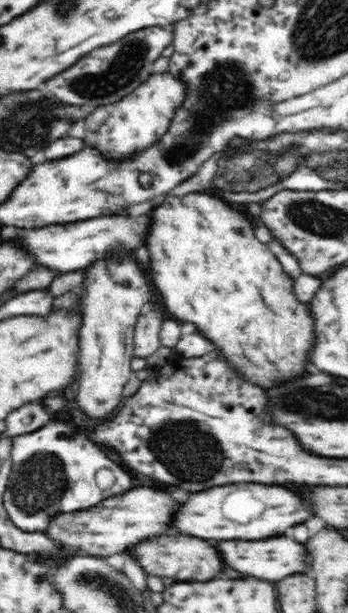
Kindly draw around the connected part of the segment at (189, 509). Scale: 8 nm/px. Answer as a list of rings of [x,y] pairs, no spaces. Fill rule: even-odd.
[[[235,483],[235,485],[221,485],[211,487],[205,491],[189,493],[189,499],[181,503],[177,509],[177,515],[173,517],[173,527],[177,527],[181,533],[201,537],[201,539],[267,539],[273,535],[283,535],[285,529],[307,521],[313,513],[309,503],[305,503],[297,491],[285,489],[285,487],[273,487],[273,485],[261,485],[261,483]]]

